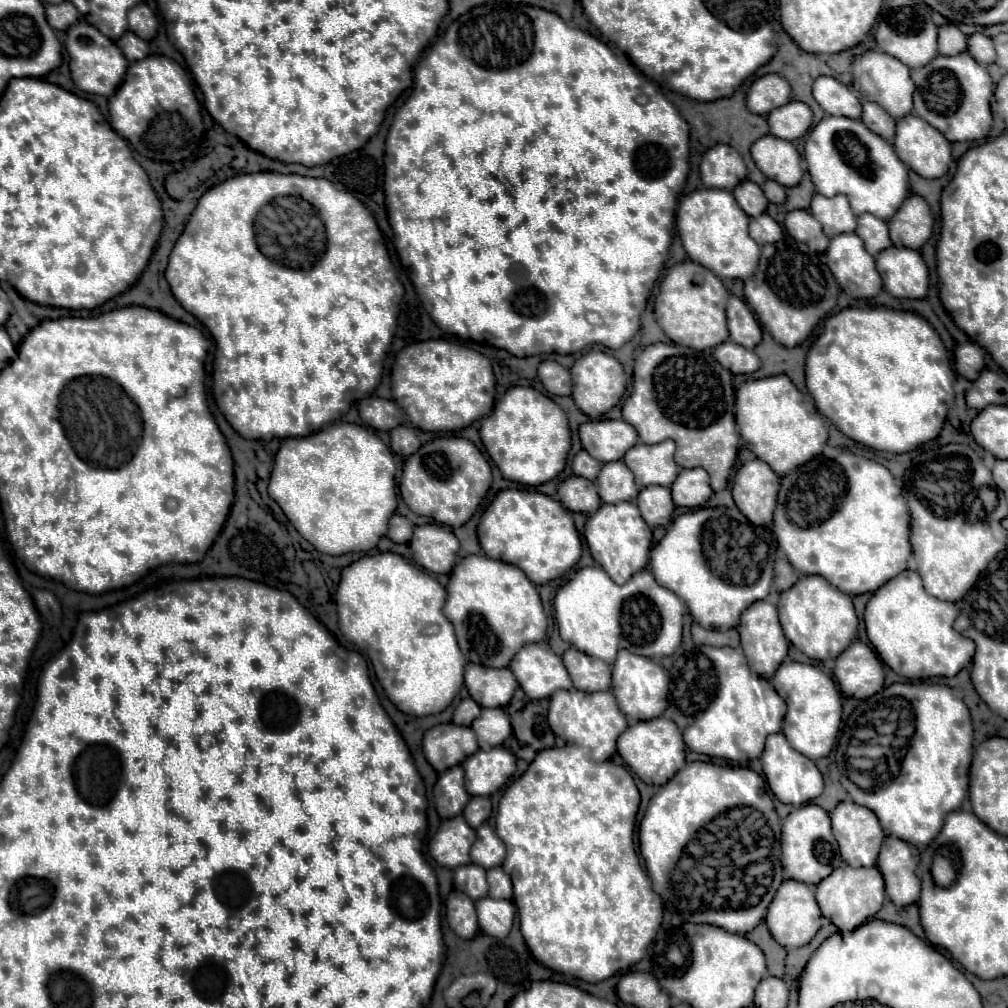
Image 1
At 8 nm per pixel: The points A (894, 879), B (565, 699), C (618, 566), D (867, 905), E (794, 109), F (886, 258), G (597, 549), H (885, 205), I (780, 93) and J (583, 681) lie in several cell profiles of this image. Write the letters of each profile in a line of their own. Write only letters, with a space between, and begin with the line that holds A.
A
B
C G
D
E
F
H
I
J

